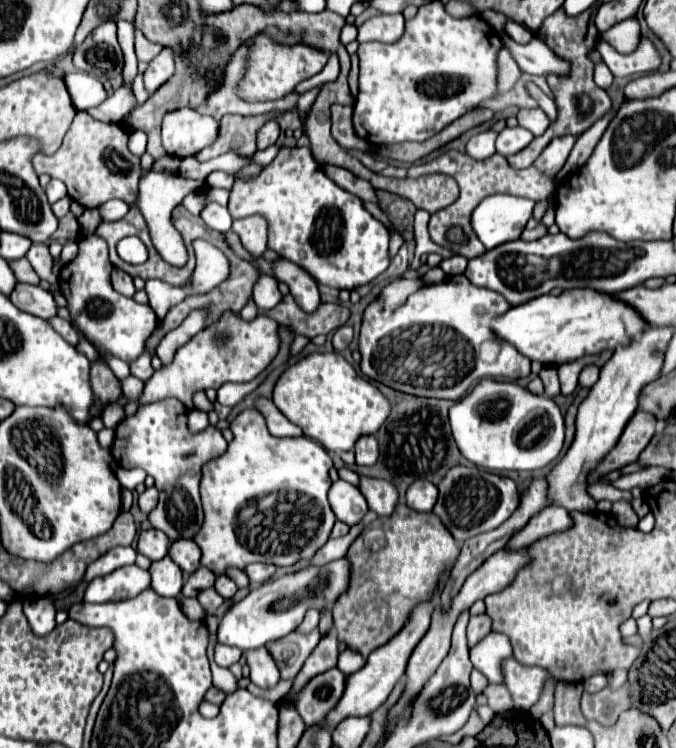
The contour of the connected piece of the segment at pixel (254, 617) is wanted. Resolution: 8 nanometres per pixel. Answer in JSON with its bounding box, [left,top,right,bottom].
[218,557,348,649]

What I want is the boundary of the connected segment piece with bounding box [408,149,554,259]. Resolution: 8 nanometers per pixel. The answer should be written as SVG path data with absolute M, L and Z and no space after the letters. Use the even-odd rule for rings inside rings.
M446 151L442 153L440 157L432 159L432 161L426 161L426 163L414 163L408 167L408 177L422 177L422 175L428 175L428 173L444 173L444 175L450 175L456 179L458 187L460 187L460 197L450 205L450 207L444 207L440 211L436 211L432 217L430 217L430 237L434 243L438 243L440 247L444 249L450 249L452 253L456 255L462 255L466 259L472 259L480 256L486 252L485 247L479 241L476 234L470 227L470 215L474 211L474 207L488 195L494 195L494 193L508 193L508 195L518 195L518 197L526 197L526 199L548 199L550 193L554 191L554 179L550 177L544 177L540 171L536 171L534 167L528 167L528 169L522 169L522 171L516 171L508 165L506 157L504 155L498 155L494 153L492 157L484 159L484 161L476 161L472 157L468 157L466 153L460 153L460 151ZM452 225L460 225L470 241L468 245L452 245L446 241L446 229L452 227Z

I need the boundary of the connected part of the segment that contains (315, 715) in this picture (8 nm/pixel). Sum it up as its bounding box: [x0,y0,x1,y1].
[294,667,346,725]

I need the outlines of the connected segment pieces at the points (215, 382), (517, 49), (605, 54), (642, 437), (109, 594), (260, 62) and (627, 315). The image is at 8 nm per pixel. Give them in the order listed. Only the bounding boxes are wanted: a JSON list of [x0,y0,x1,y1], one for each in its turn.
[[140,311,280,409],[498,31,570,75],[598,39,660,79],[590,411,656,483],[84,565,150,603],[240,35,328,101],[494,289,648,365]]

